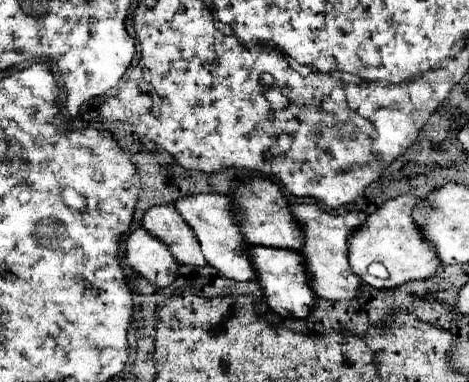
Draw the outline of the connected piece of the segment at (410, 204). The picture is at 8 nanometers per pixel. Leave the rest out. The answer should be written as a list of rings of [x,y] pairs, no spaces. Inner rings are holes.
[[[411,194],[389,198],[373,214],[369,214],[359,228],[353,230],[353,234],[349,236],[349,266],[365,284],[373,288],[395,288],[409,280],[425,280],[433,276],[435,270],[441,266],[435,250],[423,240],[421,232],[417,232],[417,226],[413,224],[411,210],[419,204],[421,198]],[[373,262],[383,264],[389,276],[387,278],[369,276],[367,268]]]

